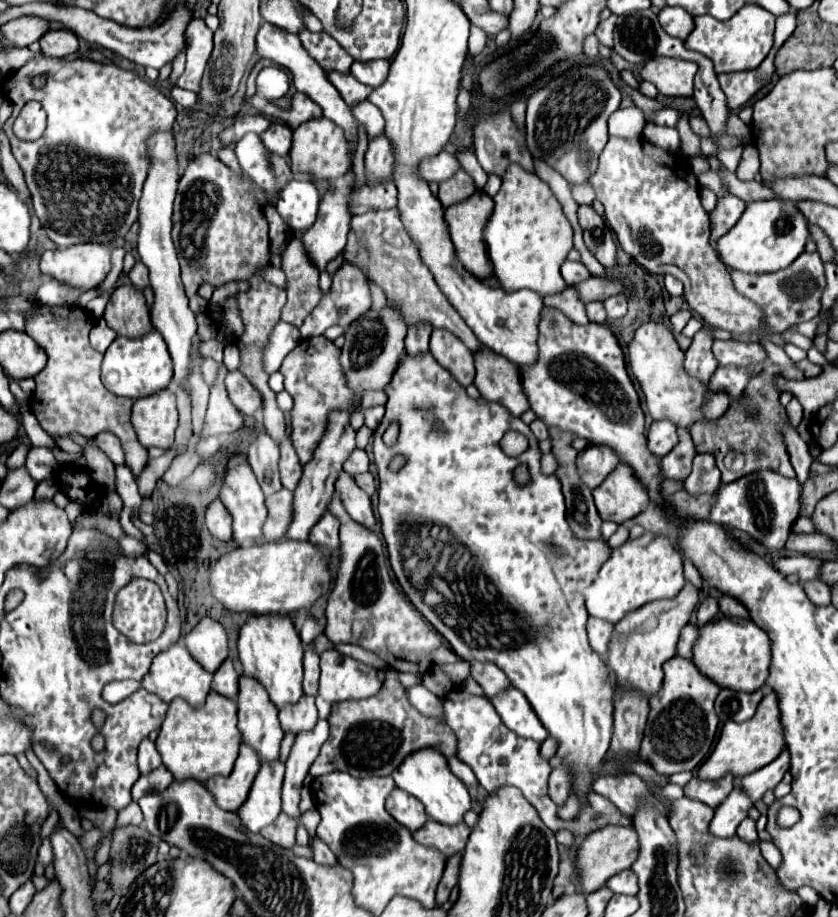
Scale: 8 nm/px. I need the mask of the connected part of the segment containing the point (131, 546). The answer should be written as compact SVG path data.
M124 533L122 537L118 537L116 543L118 543L122 555L126 555L126 557L138 557L138 555L142 555L140 547L148 547L148 545L144 545L140 539L136 539L136 537L128 535L128 533Z

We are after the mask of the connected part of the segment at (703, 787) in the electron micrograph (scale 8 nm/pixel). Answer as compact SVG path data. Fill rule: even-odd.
M730 773L716 781L702 781L698 777L692 777L684 787L684 795L688 799L698 799L716 809L730 795L732 789L734 789L734 777Z

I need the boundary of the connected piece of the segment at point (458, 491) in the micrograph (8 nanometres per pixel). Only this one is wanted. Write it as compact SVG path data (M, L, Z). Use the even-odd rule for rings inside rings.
M430 355L428 357L406 357L392 381L386 387L388 393L388 403L386 403L386 415L382 419L382 423L378 425L378 429L374 431L374 463L378 469L378 485L380 485L380 493L378 493L378 517L382 523L382 535L386 539L388 545L388 553L390 553L390 565L396 573L398 583L402 585L402 589L406 591L406 595L410 597L410 601L414 603L414 607L436 627L436 631L452 645L452 649L464 659L464 661L490 661L496 663L506 677L510 679L510 683L520 689L528 703L532 705L532 709L538 713L538 719L542 721L542 725L546 727L546 731L550 733L550 737L554 737L558 741L558 751L556 755L562 757L562 763L570 769L572 775L572 795L578 797L580 807L586 805L586 797L592 793L592 785L600 773L602 761L606 757L606 751L610 747L610 737L612 737L612 711L614 711L614 693L612 689L608 689L608 671L604 669L604 663L600 661L600 655L592 651L588 637L586 637L586 619L588 619L588 611L584 607L584 589L596 579L598 569L604 565L604 561L610 557L612 549L606 541L602 539L578 539L570 525L566 523L566 507L564 507L564 495L560 491L560 483L556 481L556 475L552 477L544 477L540 473L540 451L538 451L538 439L532 435L530 427L522 421L512 417L500 403L490 403L490 401L482 401L480 399L470 399L464 391L464 387L452 377L452 373L448 373L444 367L440 367ZM398 421L400 423L400 435L394 447L388 447L382 441L382 433L384 429L392 423ZM506 431L520 431L522 435L528 437L528 449L526 453L518 455L518 457L508 457L502 449L500 449L500 439L504 437ZM394 455L406 455L408 463L404 469L400 469L398 473L392 473L388 469L388 463ZM520 461L526 461L528 465L528 473L530 473L530 481L526 485L520 485L514 479L514 469L520 465Z

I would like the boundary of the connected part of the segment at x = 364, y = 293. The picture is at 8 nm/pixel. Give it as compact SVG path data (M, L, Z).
M344 263L338 269L338 273L334 275L330 291L320 299L320 303L316 305L316 309L306 317L304 325L300 327L300 333L302 333L304 339L306 337L318 337L318 335L322 335L332 325L340 325L344 331L348 331L350 325L358 317L362 317L370 307L372 307L372 295L370 295L368 283L364 281L364 275L360 273L360 269L352 269L352 265Z

